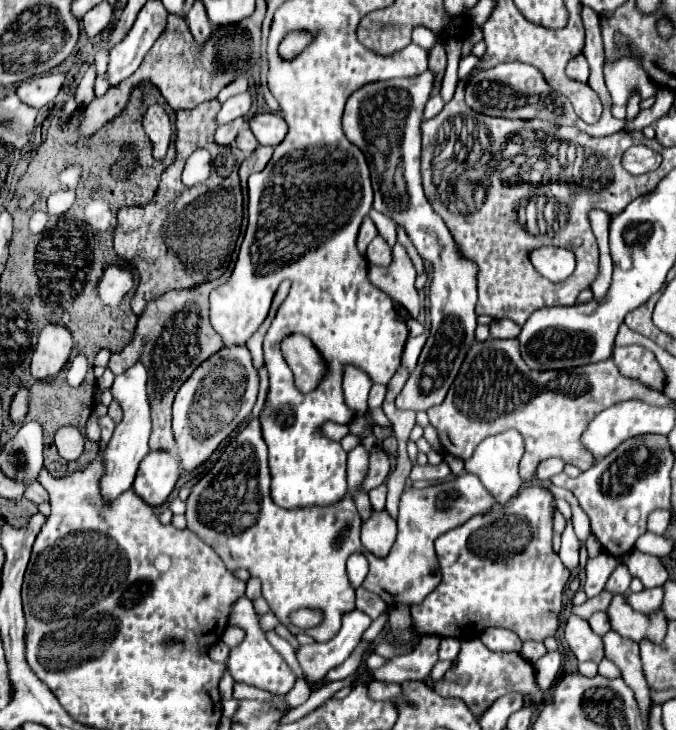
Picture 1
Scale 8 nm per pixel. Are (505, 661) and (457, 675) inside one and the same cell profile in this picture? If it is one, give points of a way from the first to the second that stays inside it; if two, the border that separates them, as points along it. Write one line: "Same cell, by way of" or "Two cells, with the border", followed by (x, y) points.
Same cell, by way of (481, 665)

